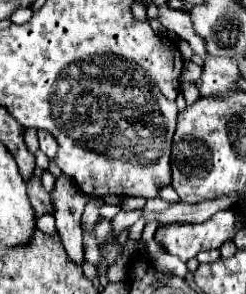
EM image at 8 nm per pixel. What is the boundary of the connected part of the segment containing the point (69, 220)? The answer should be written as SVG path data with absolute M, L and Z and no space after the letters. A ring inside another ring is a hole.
M62 176L56 180L56 190L52 194L52 204L54 204L54 218L56 218L56 228L62 238L66 254L70 254L70 260L78 266L84 264L84 244L82 244L82 212L90 196L82 194L78 190L78 184Z

